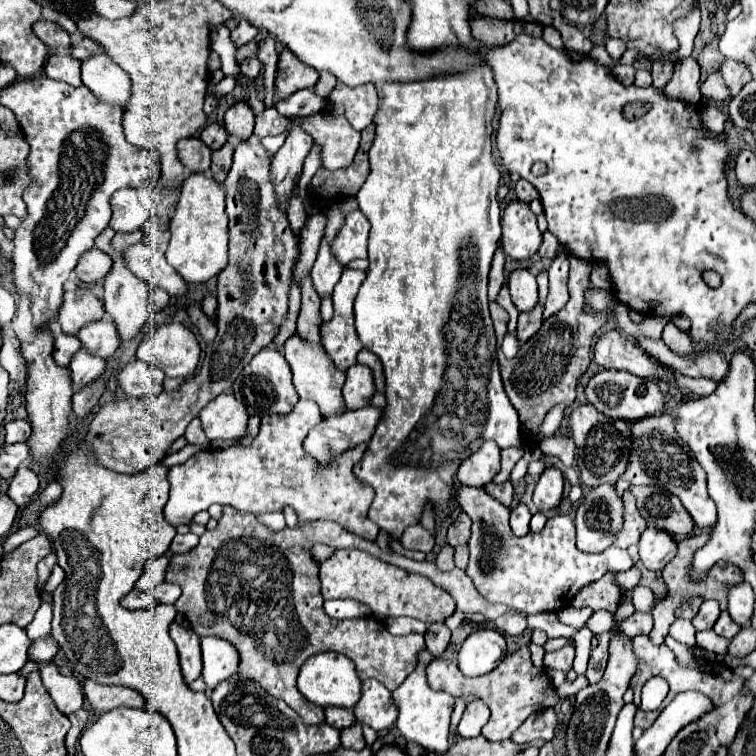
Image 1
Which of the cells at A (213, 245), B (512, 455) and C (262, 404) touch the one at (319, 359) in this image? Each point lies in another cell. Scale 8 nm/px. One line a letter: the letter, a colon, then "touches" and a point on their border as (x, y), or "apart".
A: apart
B: apart
C: touches (291, 374)

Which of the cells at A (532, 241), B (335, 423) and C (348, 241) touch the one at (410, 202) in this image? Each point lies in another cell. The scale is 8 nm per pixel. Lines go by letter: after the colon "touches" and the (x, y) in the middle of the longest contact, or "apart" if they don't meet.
A: touches (501, 230)
B: touches (376, 426)
C: touches (368, 231)

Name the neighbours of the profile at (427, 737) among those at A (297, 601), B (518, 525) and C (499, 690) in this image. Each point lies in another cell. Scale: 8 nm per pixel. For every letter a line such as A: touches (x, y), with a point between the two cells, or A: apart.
A: touches (407, 675)
B: apart
C: touches (435, 689)

